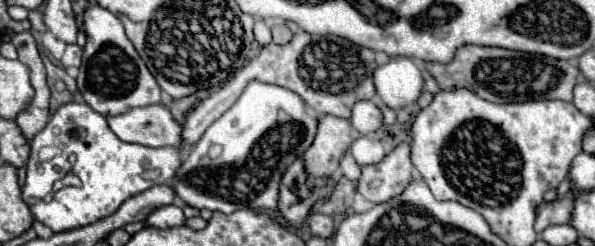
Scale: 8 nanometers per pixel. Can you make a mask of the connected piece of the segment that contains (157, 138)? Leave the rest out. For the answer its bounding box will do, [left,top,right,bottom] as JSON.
[107,105,183,147]

